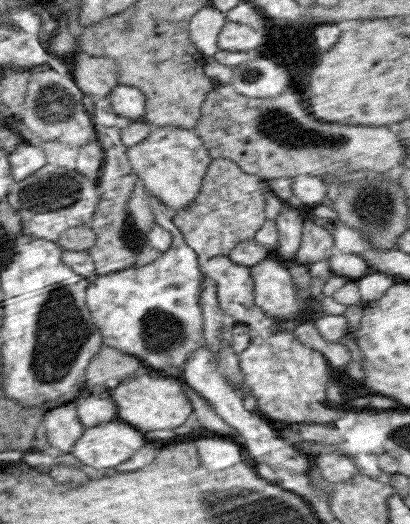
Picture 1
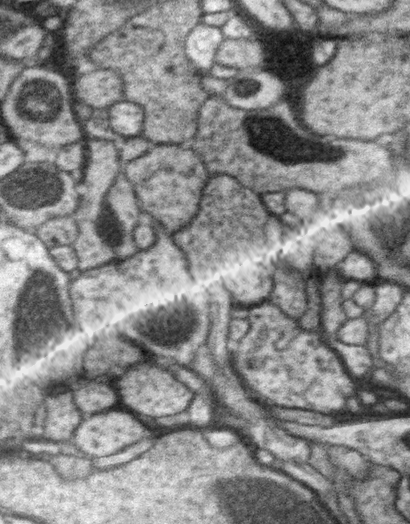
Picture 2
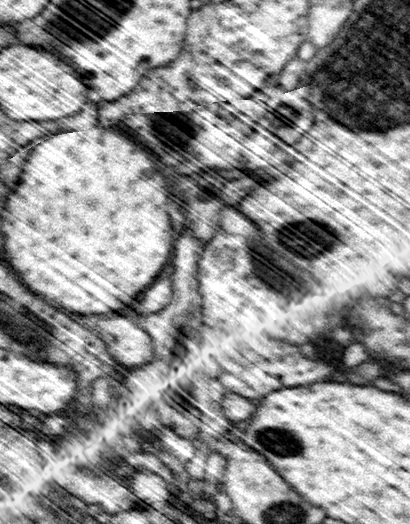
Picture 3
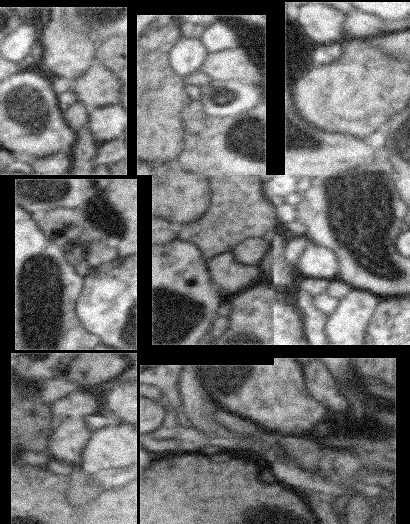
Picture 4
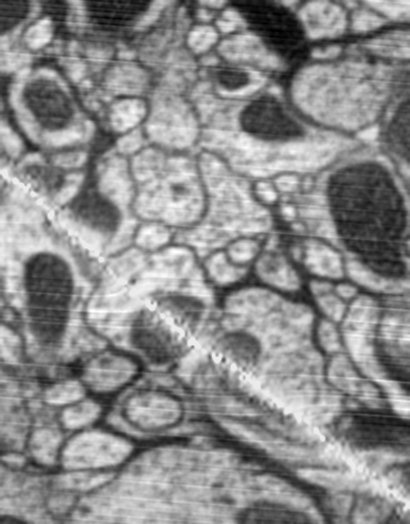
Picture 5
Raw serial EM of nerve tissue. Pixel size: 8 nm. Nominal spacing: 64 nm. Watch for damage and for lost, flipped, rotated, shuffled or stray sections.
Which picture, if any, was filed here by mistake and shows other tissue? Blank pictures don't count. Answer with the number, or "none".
3

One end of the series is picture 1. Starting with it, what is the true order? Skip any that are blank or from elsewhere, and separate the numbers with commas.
1, 2, 4, 5

